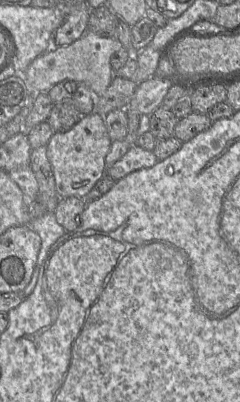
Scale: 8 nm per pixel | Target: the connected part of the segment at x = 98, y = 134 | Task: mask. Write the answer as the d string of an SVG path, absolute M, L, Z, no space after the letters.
M93 112L82 116L68 131L56 132L47 144L56 191L60 198L76 196L84 198L95 183L106 174L106 155L112 141L109 138L103 114Z

